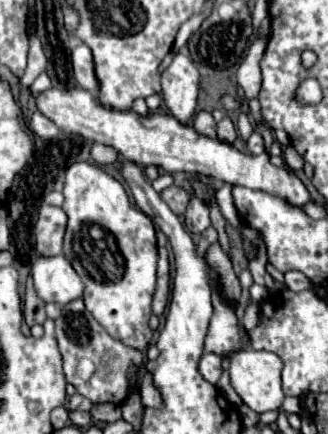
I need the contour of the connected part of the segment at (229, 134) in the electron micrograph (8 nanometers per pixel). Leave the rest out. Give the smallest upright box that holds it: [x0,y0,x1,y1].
[218,116,236,144]

